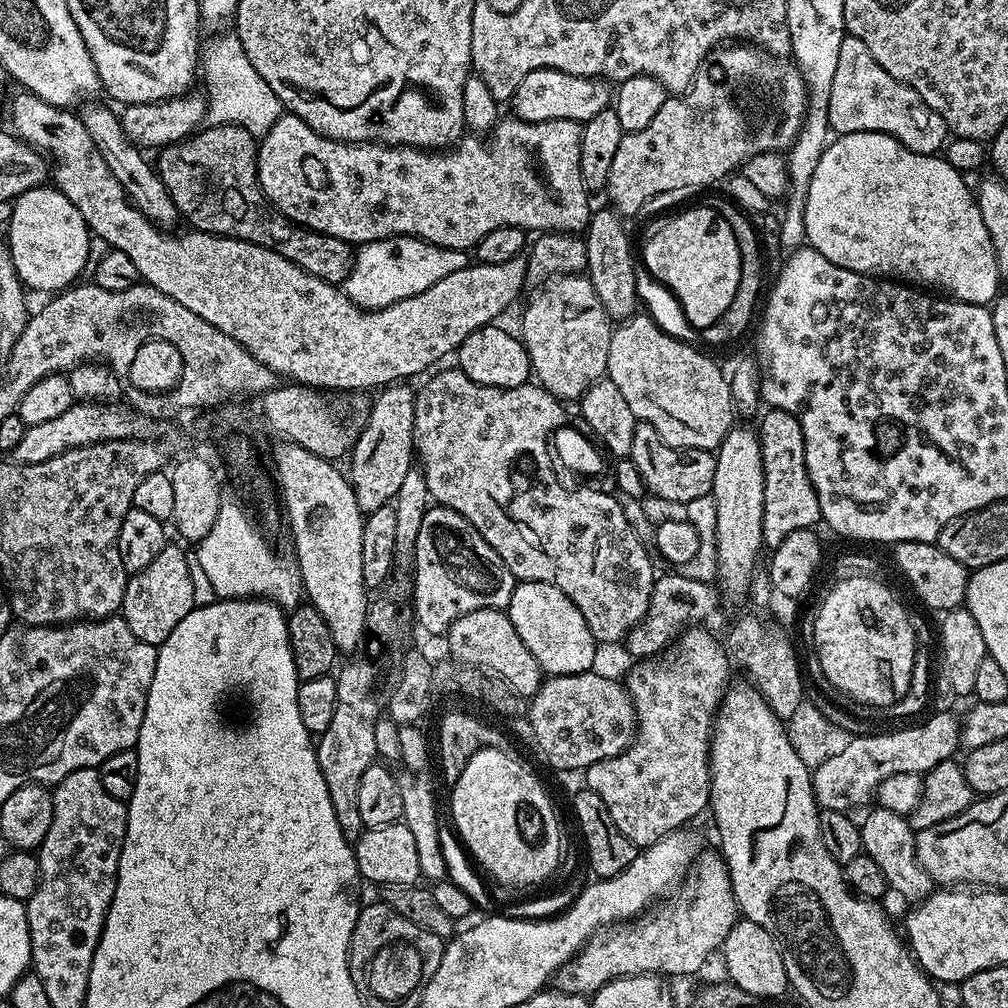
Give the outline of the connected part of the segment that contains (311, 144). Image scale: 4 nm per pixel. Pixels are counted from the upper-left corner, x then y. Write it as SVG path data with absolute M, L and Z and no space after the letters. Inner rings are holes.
M282 114L266 135L259 137L256 177L265 200L287 220L311 232L345 240L350 246L389 240L391 236L413 236L434 246L472 250L498 226L518 226L532 234L580 234L587 229L590 193L582 182L580 130L581 125L575 120L526 122L504 118L487 139L468 134L447 150L425 150L332 140L306 126L302 118Z

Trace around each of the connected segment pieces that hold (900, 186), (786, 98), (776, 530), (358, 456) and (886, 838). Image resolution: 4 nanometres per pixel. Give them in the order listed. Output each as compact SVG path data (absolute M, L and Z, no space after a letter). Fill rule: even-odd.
M852 132L845 136L837 135L835 140L827 145L827 151L824 151L818 159L818 166L815 167L814 174L810 178L809 192L806 194L805 238L810 247L818 250L822 258L846 270L863 272L873 278L887 278L893 282L907 282L909 285L923 286L928 290L939 290L967 304L991 305L1001 291L1000 284L996 281L998 279L996 271L998 258L994 254L994 246L988 245L986 226L980 221L980 211L974 207L973 189L971 187L964 189L965 177L949 167L944 158L930 158L926 154L910 152L906 146L902 146L902 142L893 141L890 134L855 134Z
M751 42L721 46L715 49L714 60L715 56L720 67L720 80L712 81L707 70L697 72L692 87L681 96L669 95L646 130L625 132L622 142L618 142L618 151L610 165L606 193L612 199L611 207L621 217L629 218L642 211L655 196L680 192L683 188L704 188L715 180L723 181L743 169L744 163L758 154L783 153L795 142L808 108L807 86L795 63L783 56L772 56Z
M768 408L759 420L758 435L764 463L762 534L764 548L771 550L786 542L794 530L815 529L821 523L820 507L818 494L806 470L806 442L802 438L802 426L798 426L798 418L781 408Z
M411 383L385 384L371 397L372 409L368 421L347 461L346 475L352 483L354 498L364 514L392 504L406 474L414 466L412 438L416 392L408 384Z
M879 806L873 809L865 820L859 821L863 855L874 858L874 862L882 866L882 874L886 874L886 882L893 893L900 892L902 899L909 900L909 905L915 906L934 891L932 875L920 865L916 853L916 833L908 825L908 817Z

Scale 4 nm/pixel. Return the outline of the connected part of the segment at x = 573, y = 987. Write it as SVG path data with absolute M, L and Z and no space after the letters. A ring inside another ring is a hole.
M701 851L690 869L690 875L683 881L680 894L681 896L677 900L669 899L667 902L643 913L639 918L625 923L607 934L600 934L589 940L585 948L573 960L567 960L556 971L554 977L555 991L591 997L598 990L602 990L602 986L606 986L610 981L623 976L646 976L669 972L668 976L672 978L682 976L685 973L695 977L699 973L699 968L715 952L717 955L723 949L726 934L730 934L730 930L736 925L738 919L736 895L732 893L728 867L719 851Z

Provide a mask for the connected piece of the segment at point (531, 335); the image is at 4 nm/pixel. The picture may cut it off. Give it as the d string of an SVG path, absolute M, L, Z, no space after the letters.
M587 275L561 276L537 287L524 308L524 321L518 329L528 351L528 361L532 364L531 375L535 383L561 402L579 401L590 390L594 382L605 379L610 358L610 338L614 331L614 322L602 306L602 298L594 290Z

